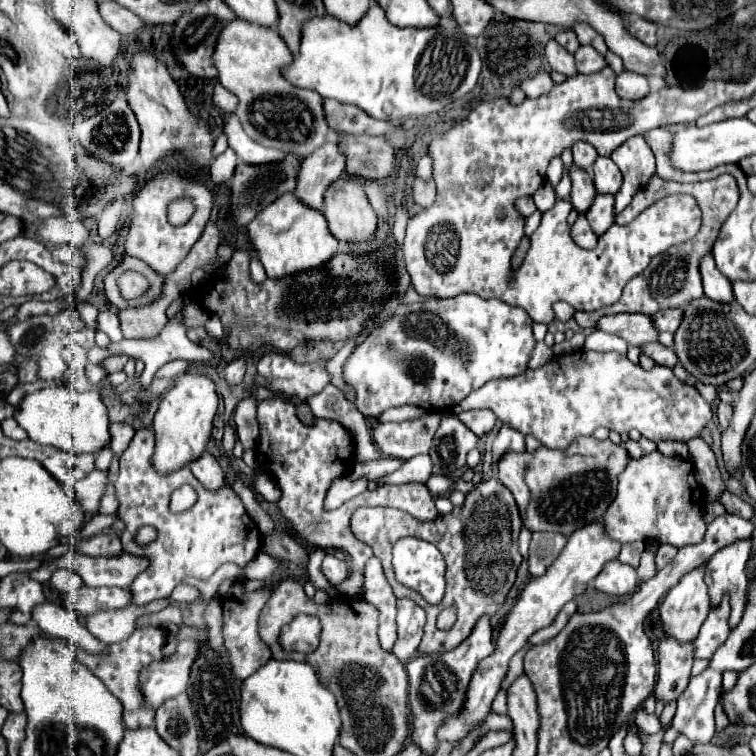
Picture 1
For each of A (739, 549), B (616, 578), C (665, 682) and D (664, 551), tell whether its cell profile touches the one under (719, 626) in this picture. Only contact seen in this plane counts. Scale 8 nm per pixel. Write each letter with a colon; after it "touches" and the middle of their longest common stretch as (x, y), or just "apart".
A: touches (729, 604)
B: apart
C: touches (694, 648)
D: apart

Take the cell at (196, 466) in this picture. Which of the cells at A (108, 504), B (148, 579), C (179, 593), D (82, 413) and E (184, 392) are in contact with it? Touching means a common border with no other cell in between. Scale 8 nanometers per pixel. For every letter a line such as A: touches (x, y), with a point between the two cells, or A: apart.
A: apart
B: touches (201, 481)
C: apart
D: apart
E: touches (198, 456)

